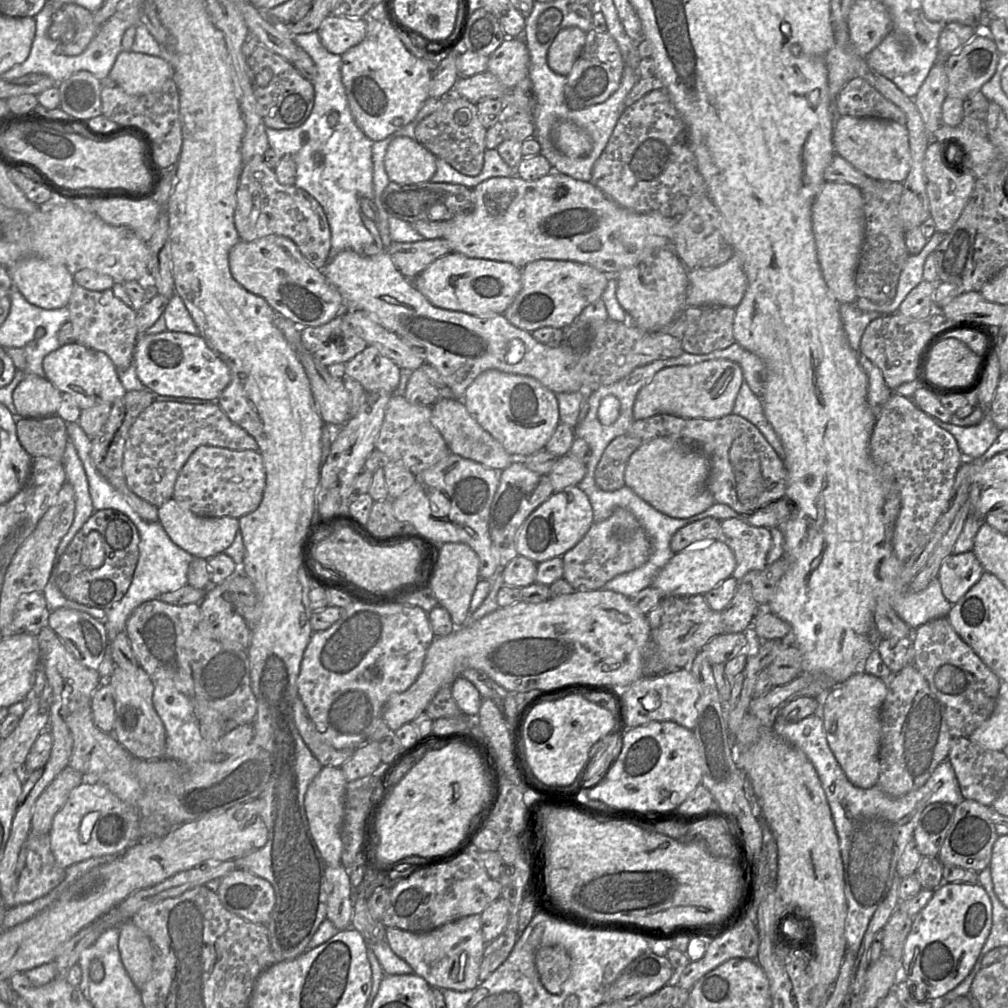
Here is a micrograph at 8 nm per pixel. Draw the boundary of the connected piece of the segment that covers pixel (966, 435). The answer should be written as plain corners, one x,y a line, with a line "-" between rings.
985,410
984,417
974,426
960,427
929,415
934,422
955,438
965,460
980,459
998,437
1000,431

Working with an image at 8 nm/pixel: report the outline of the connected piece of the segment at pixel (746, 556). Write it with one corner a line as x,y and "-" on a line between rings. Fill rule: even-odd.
742,518
721,521
719,541
733,552
736,567
732,574
739,581
752,570
764,570
784,556
781,528
754,527

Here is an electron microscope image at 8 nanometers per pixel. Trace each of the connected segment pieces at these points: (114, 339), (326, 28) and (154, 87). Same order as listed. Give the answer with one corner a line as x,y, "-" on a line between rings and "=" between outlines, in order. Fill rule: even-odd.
74,283
67,308
77,343
108,355
118,370
118,376
119,371
125,371
134,363
134,350
139,338
134,307
117,298
112,289
92,291
=
330,14
321,23
317,32
323,46
330,53
342,55
364,40
367,34
367,22
365,18
=
121,51
109,73
109,77
129,95
145,95
159,90
168,79
172,79
172,67
162,57
133,51

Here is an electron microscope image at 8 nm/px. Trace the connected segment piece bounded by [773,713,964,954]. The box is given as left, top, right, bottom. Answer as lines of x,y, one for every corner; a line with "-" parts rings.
779,713
773,729
807,756
825,792
843,862
847,952
856,954
871,917
892,886
899,857
912,839
922,811
932,803
943,802
956,806
964,799
957,778
951,764
945,760
934,769
921,787
905,795
892,797
877,784
864,789
854,786
848,780
828,745
820,713
794,723
784,720

